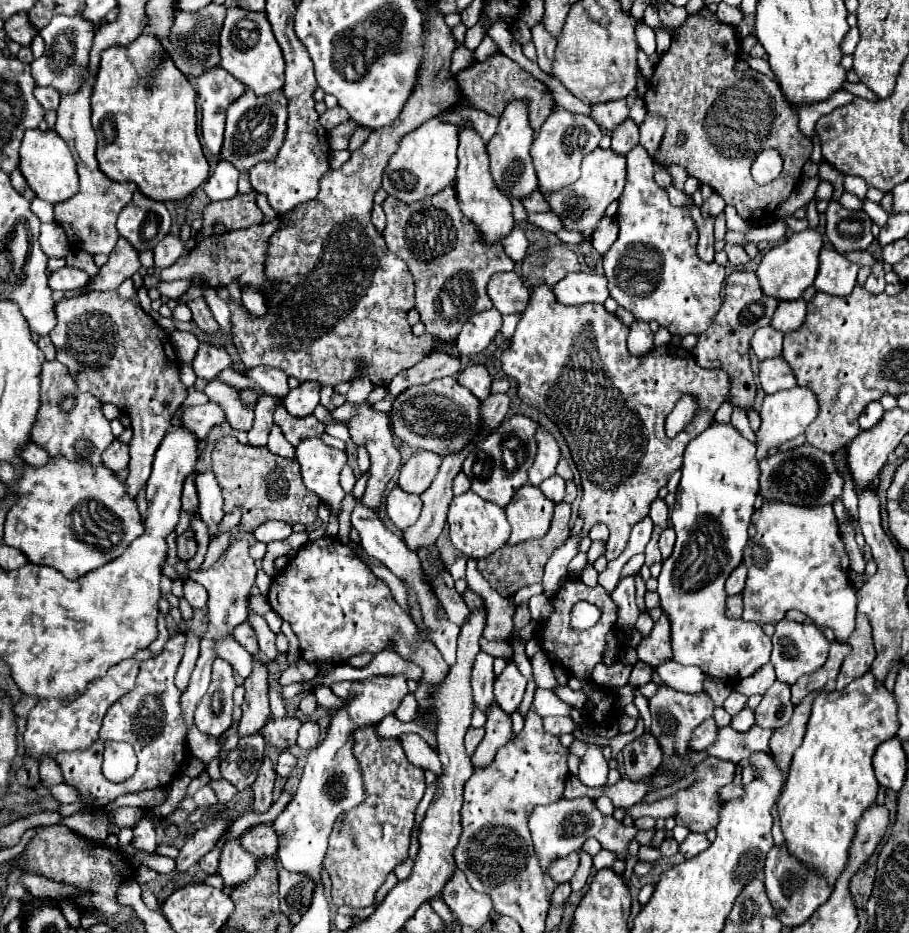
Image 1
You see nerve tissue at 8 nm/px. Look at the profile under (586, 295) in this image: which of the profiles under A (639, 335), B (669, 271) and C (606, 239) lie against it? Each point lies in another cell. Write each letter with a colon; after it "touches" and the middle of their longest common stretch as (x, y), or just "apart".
A: apart
B: touches (606, 285)
C: apart

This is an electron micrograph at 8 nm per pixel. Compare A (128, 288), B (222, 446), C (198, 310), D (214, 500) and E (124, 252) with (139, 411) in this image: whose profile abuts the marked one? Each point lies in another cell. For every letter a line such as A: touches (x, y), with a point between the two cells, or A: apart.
A: touches (126, 299)
B: apart
C: apart
D: apart
E: touches (100, 290)

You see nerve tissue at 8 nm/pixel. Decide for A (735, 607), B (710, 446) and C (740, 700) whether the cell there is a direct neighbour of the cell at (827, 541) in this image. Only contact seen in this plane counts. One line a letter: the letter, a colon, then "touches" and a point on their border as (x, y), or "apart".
A: touches (743, 606)
B: touches (743, 550)
C: apart

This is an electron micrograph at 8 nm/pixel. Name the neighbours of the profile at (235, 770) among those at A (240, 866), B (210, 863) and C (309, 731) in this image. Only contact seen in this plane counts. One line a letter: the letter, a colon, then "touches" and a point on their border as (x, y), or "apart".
A: apart
B: apart
C: apart

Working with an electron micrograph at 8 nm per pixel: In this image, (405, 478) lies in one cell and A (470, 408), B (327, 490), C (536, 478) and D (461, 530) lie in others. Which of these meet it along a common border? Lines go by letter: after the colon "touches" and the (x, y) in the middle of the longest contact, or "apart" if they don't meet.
A: touches (432, 452)
B: apart
C: apart
D: apart

